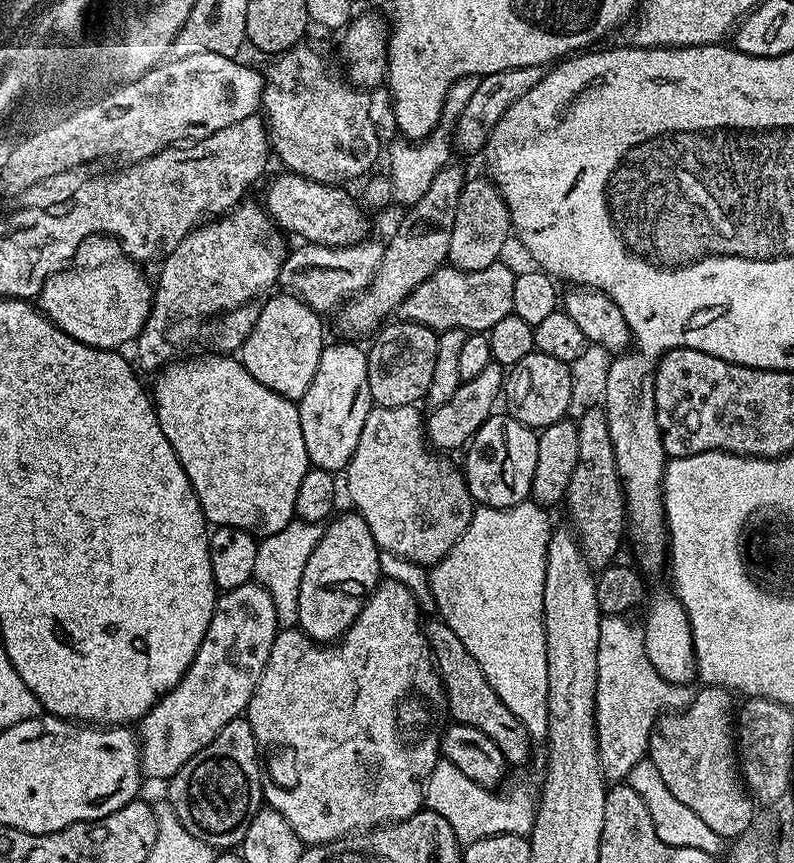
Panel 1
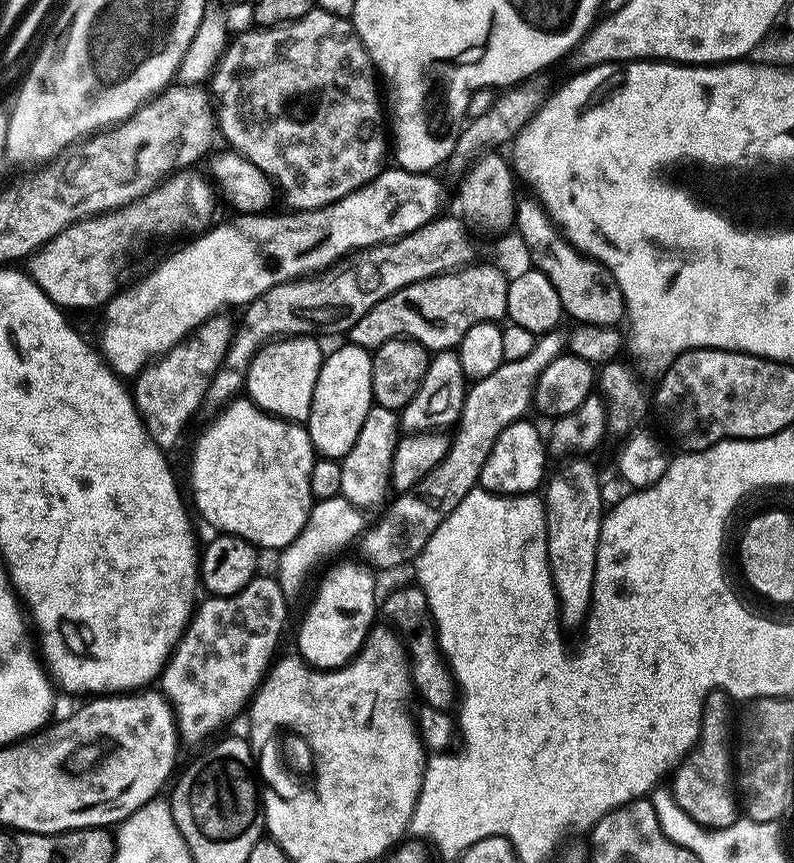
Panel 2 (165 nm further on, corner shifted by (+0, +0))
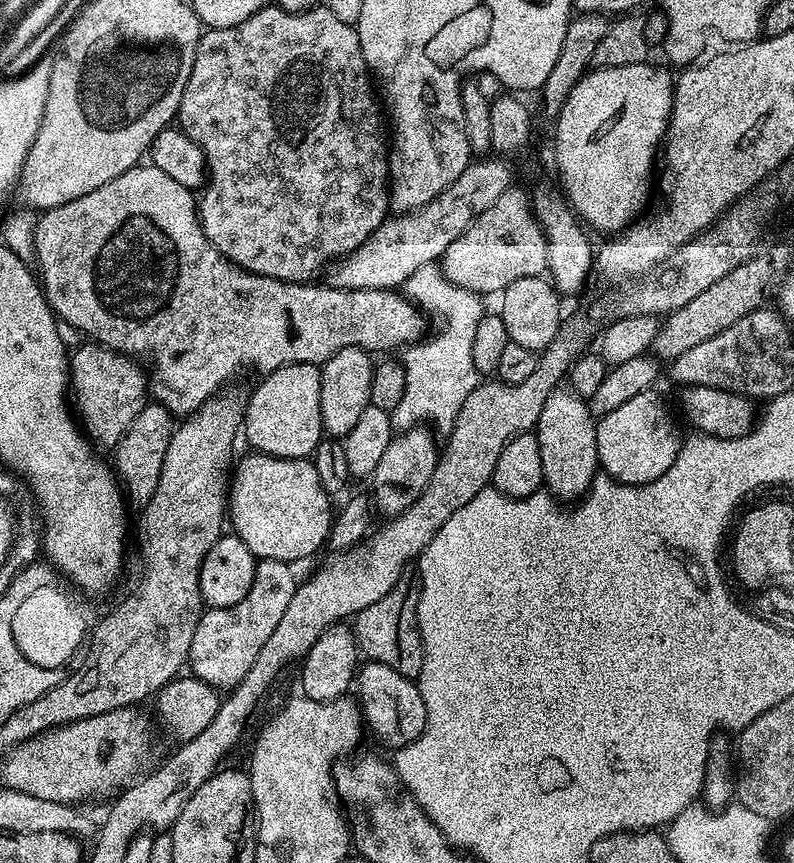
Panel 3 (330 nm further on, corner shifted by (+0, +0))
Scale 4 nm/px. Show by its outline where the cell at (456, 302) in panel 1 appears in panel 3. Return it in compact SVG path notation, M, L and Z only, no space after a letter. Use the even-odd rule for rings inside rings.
M137 166L131 168L130 170L126 170L126 174L122 174L118 178L114 178L110 182L106 182L106 186L98 186L98 190L94 190L90 194L86 194L82 198L78 198L74 202L66 202L62 206L58 206L57 208L47 209L43 213L44 216L41 220L37 219L35 221L34 227L36 229L36 250L34 253L34 260L36 259L35 267L38 269L38 279L40 282L40 287L44 289L44 297L48 300L48 306L52 309L53 313L61 321L64 320L69 324L72 328L77 328L80 332L85 332L85 337L91 338L95 343L103 344L107 347L110 347L115 350L115 352L122 352L125 356L131 356L133 358L141 358L140 356L152 356L153 364L152 364L152 372L150 368L150 392L153 397L159 403L163 404L165 408L168 409L169 412L175 414L180 418L187 418L192 415L192 413L197 412L202 405L206 403L207 400L213 399L221 391L220 388L223 386L227 380L232 380L236 375L239 374L243 368L253 368L254 371L260 372L259 374L267 374L273 372L274 370L278 370L282 366L286 366L287 364L315 364L317 366L322 366L325 362L327 362L330 357L334 354L338 354L338 350L342 350L343 348L363 348L365 352L369 354L377 354L376 352L384 352L380 354L388 354L391 348L397 348L397 350L403 349L405 346L411 346L417 341L421 339L425 335L424 332L424 324L426 325L426 316L425 313L421 312L419 308L416 307L415 304L412 303L411 300L408 299L407 296L401 294L396 290L389 290L386 288L334 288L329 286L327 283L320 284L321 282L309 282L307 284L295 284L294 282L286 282L285 280L279 280L278 278L270 278L269 276L259 276L258 274L254 274L253 272L246 272L243 268L239 268L236 264L232 263L232 261L227 260L220 251L216 249L212 243L206 238L206 234L204 233L204 227L200 224L200 218L198 215L198 200L194 195L193 189L187 188L186 186L182 186L179 182L174 182L174 178L168 177L163 170L158 170L157 168L153 168L151 166Z

